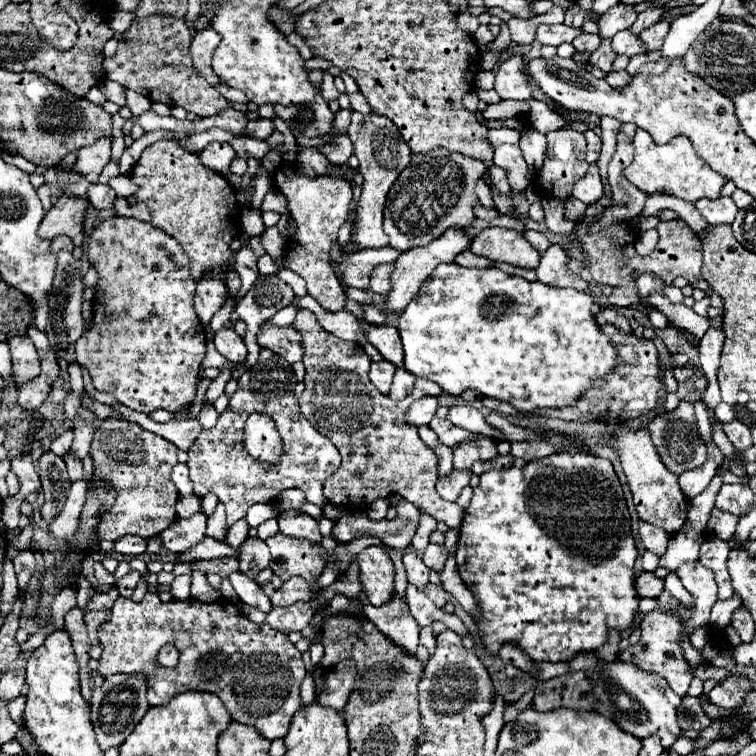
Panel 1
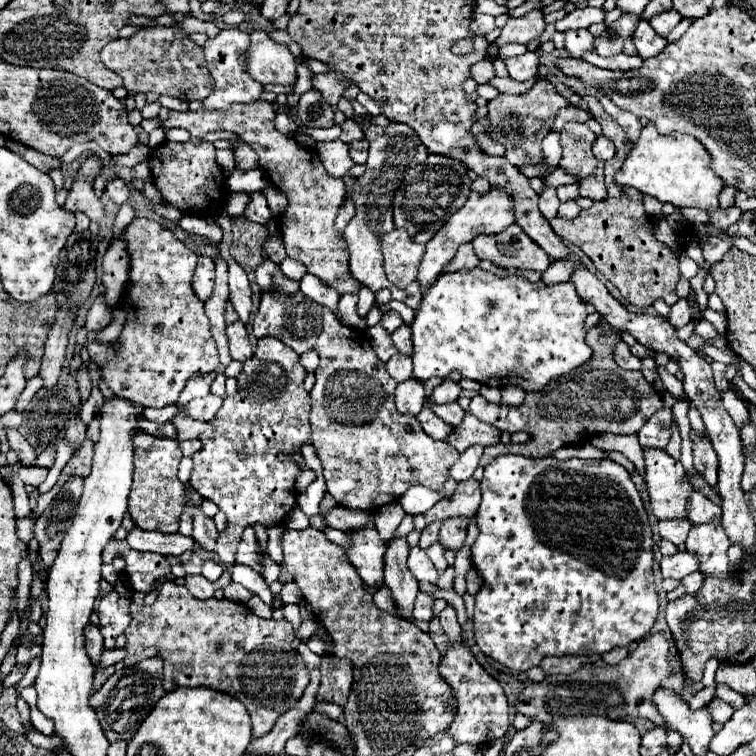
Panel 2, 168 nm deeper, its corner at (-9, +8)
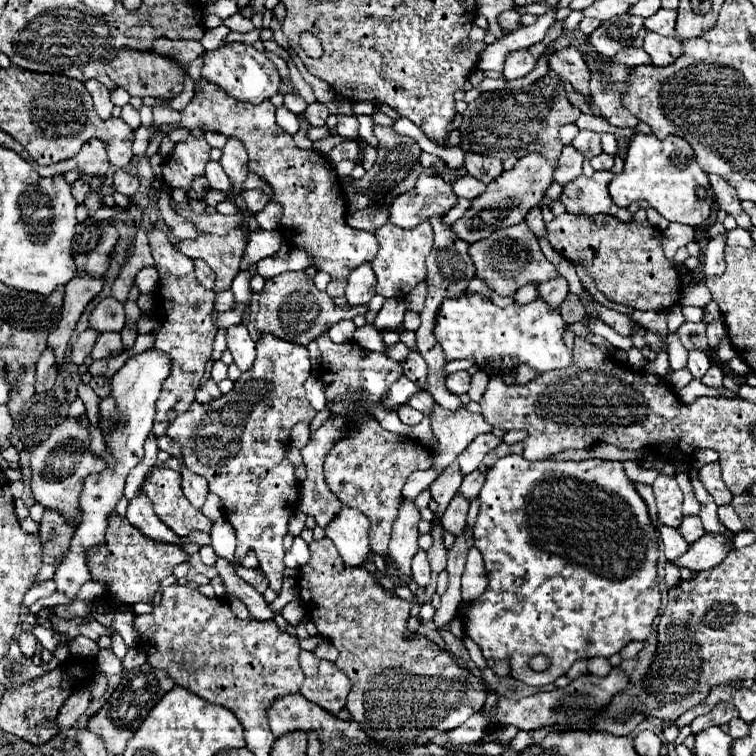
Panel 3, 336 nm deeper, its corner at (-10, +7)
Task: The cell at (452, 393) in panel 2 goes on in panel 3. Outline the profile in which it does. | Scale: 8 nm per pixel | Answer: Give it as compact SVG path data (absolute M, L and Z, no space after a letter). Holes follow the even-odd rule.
M458 371L458 373L448 375L446 387L448 387L452 393L456 393L456 395L468 393L468 389L470 389L470 373L468 373L468 371Z

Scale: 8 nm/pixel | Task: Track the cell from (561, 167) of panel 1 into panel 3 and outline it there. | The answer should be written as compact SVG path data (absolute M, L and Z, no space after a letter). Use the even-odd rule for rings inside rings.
M580 131L574 141L572 141L574 149L578 149L586 159L592 159L596 155L602 153L602 145L600 145L600 133L592 133L592 131Z

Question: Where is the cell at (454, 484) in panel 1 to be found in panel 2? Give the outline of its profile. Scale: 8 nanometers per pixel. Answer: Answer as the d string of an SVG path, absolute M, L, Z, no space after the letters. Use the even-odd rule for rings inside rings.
M467 448L467 452L461 454L461 458L451 466L451 478L457 482L469 480L479 466L479 458L483 454L483 448Z

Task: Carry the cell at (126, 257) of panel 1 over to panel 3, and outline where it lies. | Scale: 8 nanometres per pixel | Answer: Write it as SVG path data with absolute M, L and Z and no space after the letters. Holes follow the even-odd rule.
M162 229L148 231L148 241L152 247L152 257L156 259L156 269L160 273L160 287L158 287L158 303L154 313L164 311L164 319L158 321L158 327L152 331L156 335L154 347L162 349L172 359L172 373L162 385L162 393L156 401L156 415L154 415L154 427L152 435L162 437L166 435L166 427L182 415L188 405L194 401L194 391L200 385L200 379L204 377L206 363L210 361L214 337L216 337L216 325L212 325L212 297L214 293L206 287L202 287L194 275L194 263L190 257L176 251L176 247L168 241Z

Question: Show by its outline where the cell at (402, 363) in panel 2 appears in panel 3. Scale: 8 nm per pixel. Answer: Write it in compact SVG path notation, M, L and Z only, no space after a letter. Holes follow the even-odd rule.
M412 351L406 361L402 361L402 367L404 367L404 375L408 379L412 379L414 383L418 385L426 385L426 375L428 375L428 365L424 361L424 357L420 357L418 351Z

